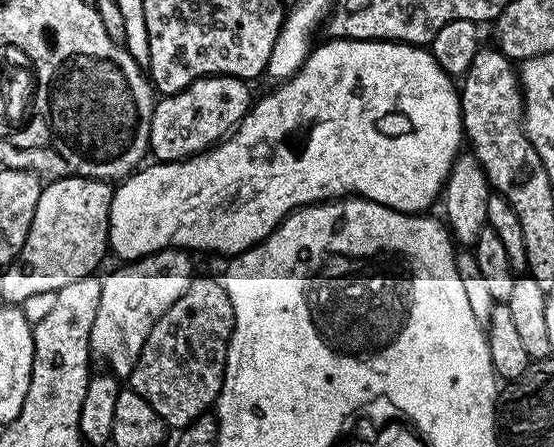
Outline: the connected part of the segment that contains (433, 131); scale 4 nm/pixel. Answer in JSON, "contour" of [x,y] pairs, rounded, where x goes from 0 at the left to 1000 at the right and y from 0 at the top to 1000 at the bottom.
{"contour":[[[603,87],[592,96],[565,103],[556,132],[532,168],[511,179],[495,204],[457,228],[453,244],[440,257],[440,268],[426,282],[417,302],[397,313],[388,329],[363,347],[345,347],[339,356],[323,356],[312,365],[269,362],[240,383],[211,416],[204,432],[197,477],[195,550],[200,568],[209,568],[217,584],[244,584],[276,570],[280,562],[305,557],[338,557],[352,562],[392,562],[397,570],[424,575],[453,553],[464,553],[484,523],[527,474],[543,463],[561,463],[565,454],[590,454],[623,441],[666,445],[682,459],[697,459],[713,472],[735,481],[771,474],[780,452],[796,443],[801,412],[816,371],[834,342],[830,318],[839,318],[838,273],[830,251],[830,206],[818,170],[801,157],[800,145],[780,125],[778,112],[742,96],[713,92],[681,92],[677,87]]]}

